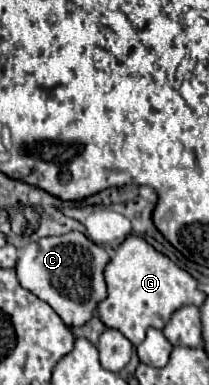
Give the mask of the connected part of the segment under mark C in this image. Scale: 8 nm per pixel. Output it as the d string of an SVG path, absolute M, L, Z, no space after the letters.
M69 232L63 236L47 236L31 242L17 260L19 284L45 300L67 326L87 324L99 302L107 296L103 270L109 264L111 254L107 248L91 242L83 232Z

